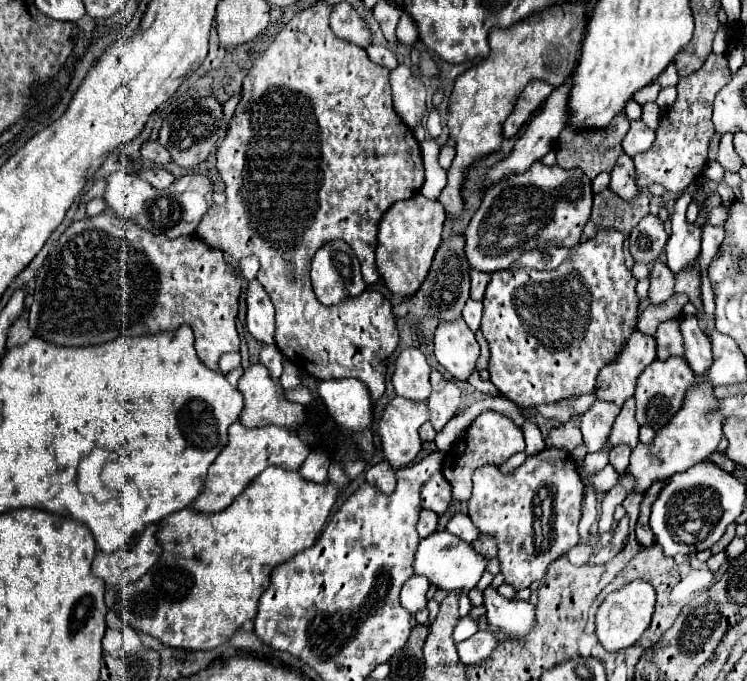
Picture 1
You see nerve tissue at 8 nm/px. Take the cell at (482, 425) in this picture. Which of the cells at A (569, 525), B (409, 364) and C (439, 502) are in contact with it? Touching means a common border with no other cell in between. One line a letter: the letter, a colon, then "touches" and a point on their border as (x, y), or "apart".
A: touches (474, 472)
B: apart
C: touches (449, 484)

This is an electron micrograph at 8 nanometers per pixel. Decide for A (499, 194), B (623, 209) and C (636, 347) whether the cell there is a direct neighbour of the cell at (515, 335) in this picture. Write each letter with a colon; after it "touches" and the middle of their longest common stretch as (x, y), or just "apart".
A: touches (516, 262)
B: touches (607, 229)
C: touches (612, 360)

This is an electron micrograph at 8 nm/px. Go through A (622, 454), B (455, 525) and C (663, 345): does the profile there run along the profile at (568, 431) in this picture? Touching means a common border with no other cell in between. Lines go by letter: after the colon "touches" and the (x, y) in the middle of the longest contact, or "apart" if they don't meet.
A: apart
B: apart
C: apart

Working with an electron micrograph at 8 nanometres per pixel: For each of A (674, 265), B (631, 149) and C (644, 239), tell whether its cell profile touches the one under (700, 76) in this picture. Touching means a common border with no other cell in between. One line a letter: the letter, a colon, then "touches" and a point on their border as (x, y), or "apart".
A: touches (685, 190)
B: touches (648, 148)
C: apart

